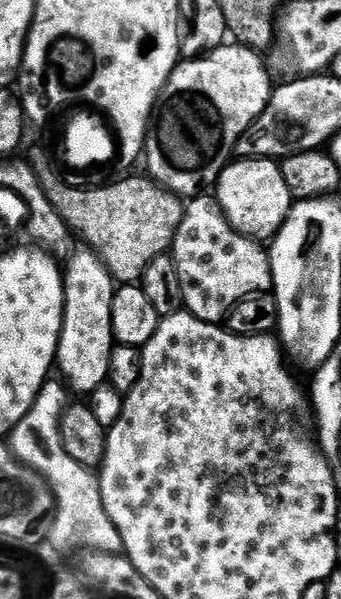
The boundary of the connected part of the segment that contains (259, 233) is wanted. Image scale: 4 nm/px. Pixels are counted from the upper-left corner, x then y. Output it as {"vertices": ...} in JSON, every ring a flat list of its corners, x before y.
{"vertices":[[238,158,222,169,216,183,216,197,228,221,245,238,270,240,286,223,295,198,284,184,282,167,272,158]]}

